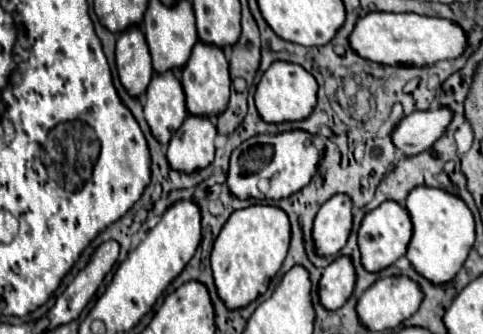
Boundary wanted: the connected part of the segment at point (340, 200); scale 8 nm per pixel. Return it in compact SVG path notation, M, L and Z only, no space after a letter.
M331 196L317 212L313 224L313 240L317 254L337 256L345 246L353 226L353 202L349 196Z

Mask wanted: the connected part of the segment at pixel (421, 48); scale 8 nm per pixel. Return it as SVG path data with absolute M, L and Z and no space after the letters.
M369 12L359 18L355 30L349 36L353 50L373 62L391 66L427 66L439 60L453 60L465 52L465 32L449 20L429 18L419 14L393 14L393 12Z

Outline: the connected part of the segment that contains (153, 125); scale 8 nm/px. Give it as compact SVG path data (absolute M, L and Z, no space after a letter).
M175 70L155 72L143 100L145 120L153 136L165 146L187 118L185 94Z

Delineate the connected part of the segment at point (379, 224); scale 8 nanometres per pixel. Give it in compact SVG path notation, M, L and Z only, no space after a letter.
M393 200L383 202L381 206L377 206L375 210L367 212L367 216L361 222L359 228L359 250L361 250L361 262L369 272L379 272L387 266L391 266L399 256L403 256L407 252L407 244L411 240L411 216L409 212Z

